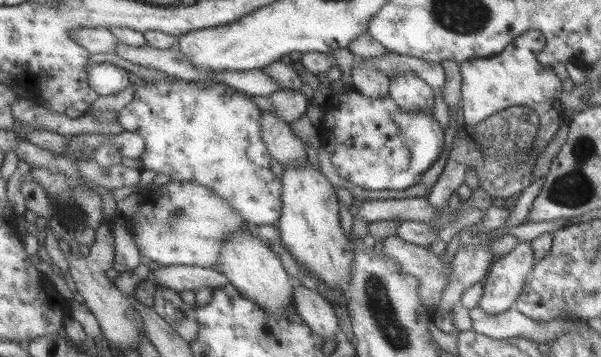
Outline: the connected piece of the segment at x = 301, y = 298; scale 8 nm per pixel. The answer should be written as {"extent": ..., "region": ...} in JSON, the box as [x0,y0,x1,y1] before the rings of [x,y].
{"extent":[293,284,341,340],"region":[[[301,284],[293,285],[293,302],[298,316],[323,340],[333,340],[341,335],[337,318],[327,299],[313,289]]]}

